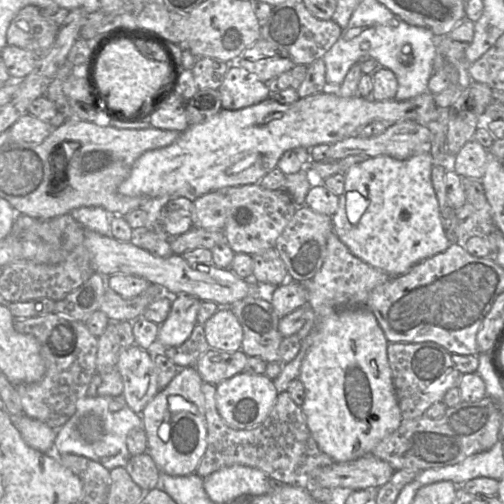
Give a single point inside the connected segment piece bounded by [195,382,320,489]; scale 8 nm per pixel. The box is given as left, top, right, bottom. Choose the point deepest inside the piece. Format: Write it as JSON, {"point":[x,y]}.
{"point":[282,446]}

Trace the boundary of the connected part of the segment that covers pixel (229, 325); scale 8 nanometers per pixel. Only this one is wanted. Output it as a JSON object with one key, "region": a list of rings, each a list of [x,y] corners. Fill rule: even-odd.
{"region":[[[219,307],[203,327],[210,349],[226,352],[241,349],[243,330],[229,307]]]}

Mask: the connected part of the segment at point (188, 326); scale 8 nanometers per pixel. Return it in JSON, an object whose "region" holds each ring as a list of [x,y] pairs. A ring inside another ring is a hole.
{"region":[[[191,295],[172,296],[170,312],[165,321],[159,325],[157,343],[161,347],[179,346],[189,338],[197,324],[201,302]]]}

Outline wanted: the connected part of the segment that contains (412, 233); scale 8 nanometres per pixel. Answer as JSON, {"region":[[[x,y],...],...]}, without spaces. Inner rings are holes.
{"region":[[[421,153],[405,160],[390,156],[369,157],[344,174],[344,191],[332,216],[333,231],[356,257],[390,276],[400,276],[418,263],[447,250],[451,242],[443,229],[439,204],[432,185],[432,157]]]}

